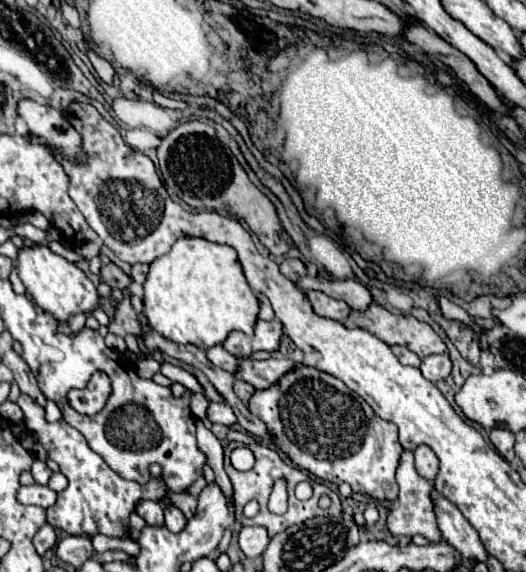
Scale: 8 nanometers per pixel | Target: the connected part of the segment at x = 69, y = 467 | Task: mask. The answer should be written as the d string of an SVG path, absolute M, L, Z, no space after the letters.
M21 395L17 399L17 405L23 409L23 425L27 431L33 431L39 435L39 443L45 447L47 455L59 465L61 473L69 479L69 487L59 493L57 503L47 509L47 523L55 529L63 529L69 535L109 535L109 537L121 537L127 533L129 515L135 511L135 505L143 499L161 501L167 497L167 485L163 477L151 477L145 485L139 485L135 481L127 481L121 475L117 475L99 453L95 453L87 439L69 423L57 421L49 423L45 419L45 409L37 405L29 395Z

